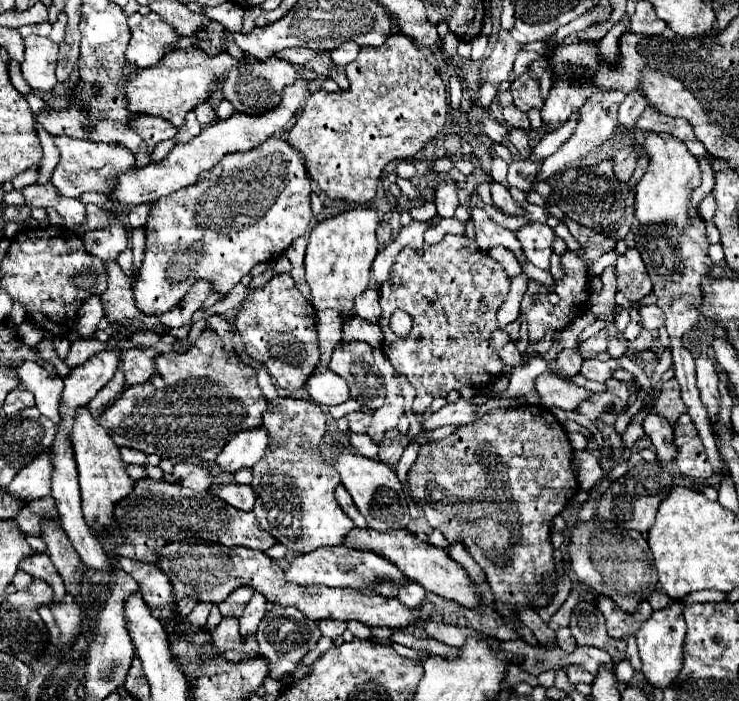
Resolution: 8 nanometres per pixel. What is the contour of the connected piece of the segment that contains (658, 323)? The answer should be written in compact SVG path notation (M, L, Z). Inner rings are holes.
M643 305L639 313L641 313L641 323L651 331L657 331L665 325L665 315L655 305L649 305L649 307Z

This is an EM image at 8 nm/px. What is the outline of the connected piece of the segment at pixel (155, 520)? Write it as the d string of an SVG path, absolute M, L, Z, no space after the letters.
M151 477L135 483L133 493L117 505L115 519L127 541L117 549L117 555L129 557L133 561L143 561L143 563L157 563L159 549L163 545L169 545L175 539L181 541L187 537L199 537L227 547L243 545L257 551L267 551L275 543L275 539L260 527L251 511L249 513L237 511L235 507L229 507L211 491L199 493L179 483L155 481Z

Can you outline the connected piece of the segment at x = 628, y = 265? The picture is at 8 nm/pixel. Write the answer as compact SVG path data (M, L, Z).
M629 249L625 255L621 255L615 267L617 267L617 291L623 293L629 301L637 303L651 293L653 283L641 261L641 255L637 255L637 249Z

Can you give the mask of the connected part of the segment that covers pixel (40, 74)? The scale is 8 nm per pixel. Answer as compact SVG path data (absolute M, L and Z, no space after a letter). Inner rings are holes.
M29 35L25 39L25 61L21 63L21 73L31 89L51 91L55 87L57 49L59 45L47 37Z

